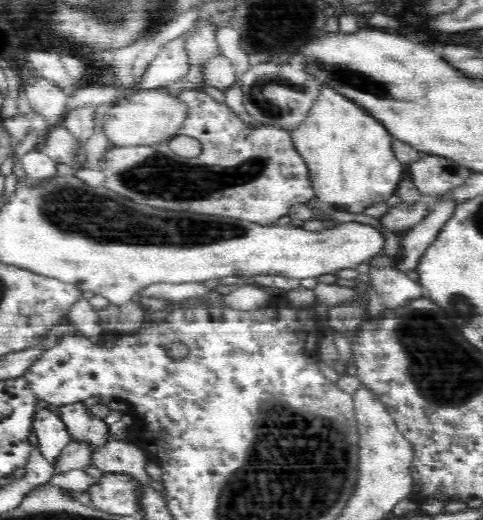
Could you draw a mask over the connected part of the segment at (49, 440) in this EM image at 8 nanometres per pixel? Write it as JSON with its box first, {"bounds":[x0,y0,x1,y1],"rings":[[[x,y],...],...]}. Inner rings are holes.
{"bounds":[32,405,71,464],"rings":[[[46,405],[37,406],[32,414],[32,428],[39,438],[39,450],[51,464],[59,459],[71,440],[67,425]]]}

